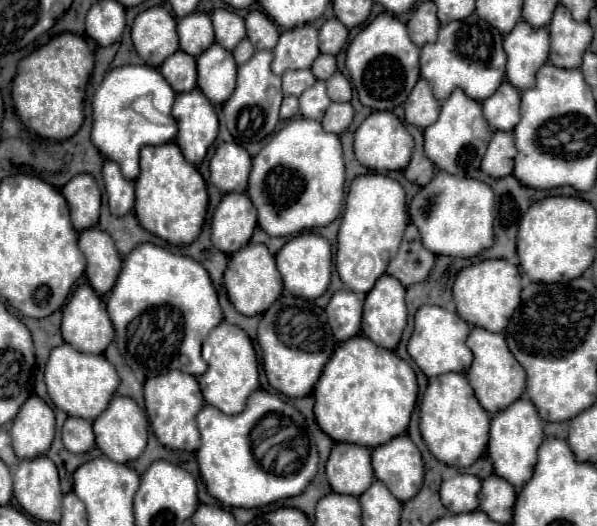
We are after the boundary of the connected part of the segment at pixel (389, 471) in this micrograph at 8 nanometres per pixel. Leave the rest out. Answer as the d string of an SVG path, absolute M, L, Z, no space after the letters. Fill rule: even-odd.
M399 435L373 449L373 471L403 503L415 497L423 485L423 459L407 435Z

